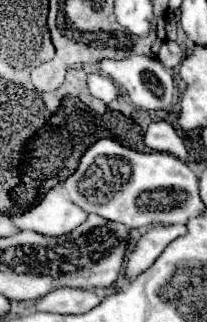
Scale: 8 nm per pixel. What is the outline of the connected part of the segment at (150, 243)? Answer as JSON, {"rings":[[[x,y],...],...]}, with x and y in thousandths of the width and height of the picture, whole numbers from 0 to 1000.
{"rings":[[[749,699],[710,724],[691,724],[662,748],[662,767],[633,786],[614,786],[604,866],[633,873],[671,860],[691,842],[710,842],[787,786],[787,773],[884,724],[894,699]]]}

